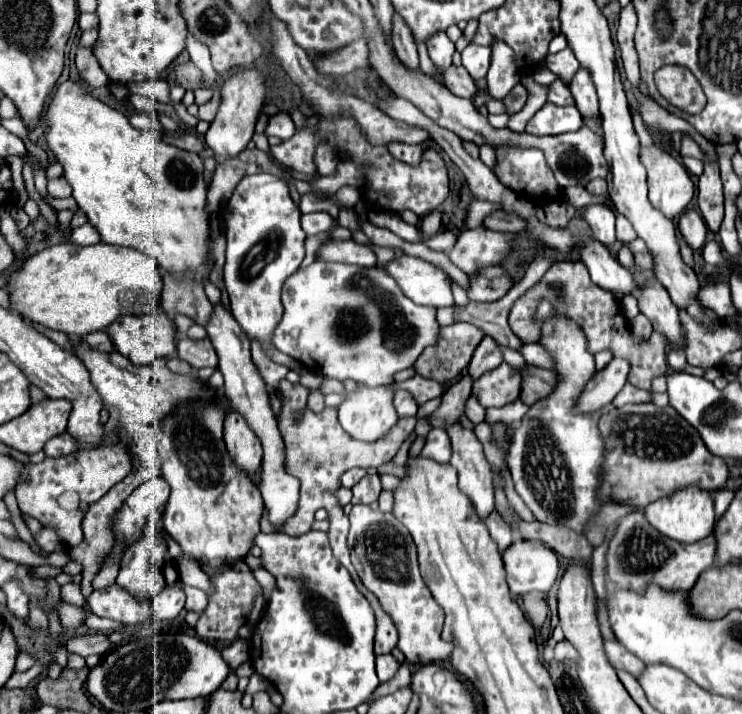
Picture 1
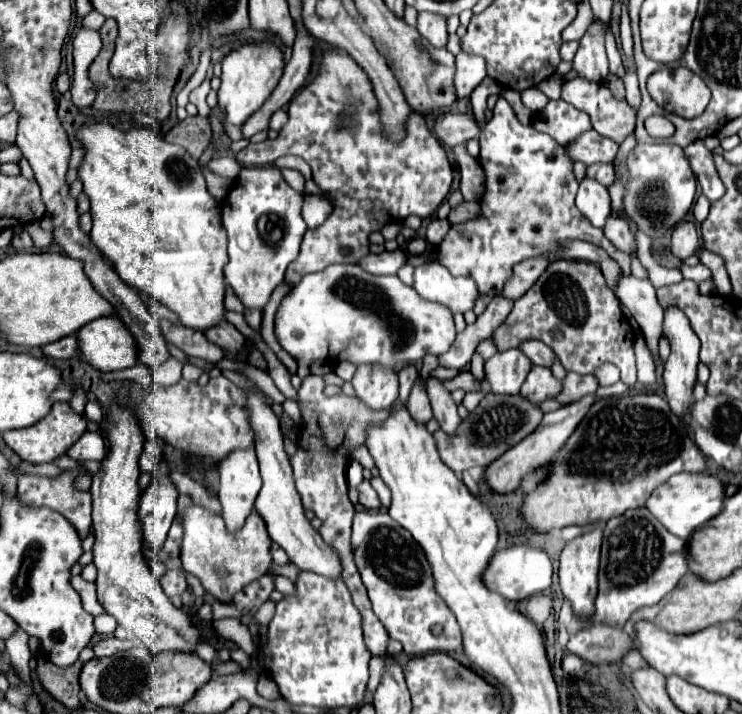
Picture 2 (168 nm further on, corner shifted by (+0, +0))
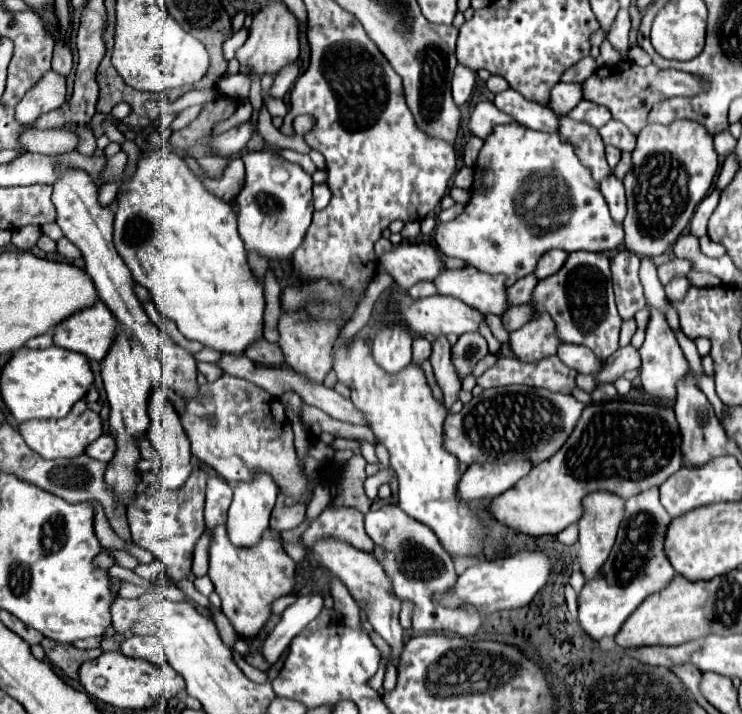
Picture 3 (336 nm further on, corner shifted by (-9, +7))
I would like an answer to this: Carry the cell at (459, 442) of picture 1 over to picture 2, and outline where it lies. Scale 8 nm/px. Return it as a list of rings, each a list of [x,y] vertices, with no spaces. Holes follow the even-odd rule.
[[[429,378],[427,380],[427,394],[433,408],[433,418],[439,422],[439,428],[445,434],[457,436],[457,430],[461,426],[461,418],[457,414],[457,404],[451,400],[451,394],[443,390],[441,380]]]

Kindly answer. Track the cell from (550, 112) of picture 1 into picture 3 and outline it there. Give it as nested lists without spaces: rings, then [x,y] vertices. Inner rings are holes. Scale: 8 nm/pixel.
[[[582,101],[576,109],[572,109],[572,111],[568,113],[568,117],[580,119],[580,121],[588,121],[588,123],[592,123],[596,129],[604,127],[604,125],[612,119],[608,107],[596,105],[596,103],[592,103],[592,101]]]

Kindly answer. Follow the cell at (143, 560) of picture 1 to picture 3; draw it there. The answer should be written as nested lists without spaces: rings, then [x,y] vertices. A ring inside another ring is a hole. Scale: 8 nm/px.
[[[152,387],[148,395],[148,417],[150,417],[150,427],[148,427],[148,441],[156,449],[156,453],[162,459],[162,473],[160,473],[160,485],[168,491],[176,491],[184,485],[188,475],[192,473],[192,463],[190,463],[190,443],[188,435],[184,435],[180,415],[176,413],[172,401],[166,397],[166,391],[162,387]]]

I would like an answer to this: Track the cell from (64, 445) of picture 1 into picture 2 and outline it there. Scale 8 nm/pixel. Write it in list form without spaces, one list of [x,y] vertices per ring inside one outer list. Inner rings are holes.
[[[85,432],[69,450],[67,456],[73,460],[103,460],[105,442],[97,432]]]

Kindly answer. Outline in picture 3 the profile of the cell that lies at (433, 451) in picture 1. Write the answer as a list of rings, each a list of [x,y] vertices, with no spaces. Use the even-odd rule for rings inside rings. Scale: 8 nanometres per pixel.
[[[506,385],[496,389],[484,389],[482,395],[472,397],[470,403],[466,403],[458,413],[450,413],[444,421],[444,449],[452,453],[460,463],[472,465],[472,463],[506,463],[510,459],[522,459],[530,461],[532,465],[542,463],[550,459],[572,435],[584,405],[576,401],[572,395],[564,393],[552,393],[542,387],[530,387],[530,385]]]

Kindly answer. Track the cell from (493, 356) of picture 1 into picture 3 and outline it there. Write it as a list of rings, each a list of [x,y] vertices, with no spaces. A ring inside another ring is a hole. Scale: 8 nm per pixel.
[[[574,251],[568,255],[564,267],[542,279],[534,289],[536,313],[548,311],[558,327],[562,343],[586,345],[596,353],[598,359],[608,359],[618,349],[618,335],[622,319],[616,311],[612,293],[612,271],[606,253],[598,251]]]

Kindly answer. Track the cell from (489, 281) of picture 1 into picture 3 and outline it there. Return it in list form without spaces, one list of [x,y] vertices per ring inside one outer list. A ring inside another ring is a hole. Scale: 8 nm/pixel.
[[[552,249],[552,251],[548,251],[546,255],[542,255],[542,259],[540,259],[538,267],[536,267],[536,277],[544,279],[544,277],[550,277],[552,273],[560,271],[560,267],[562,267],[564,261],[566,261],[566,257],[568,257],[568,253],[562,251],[562,249]]]

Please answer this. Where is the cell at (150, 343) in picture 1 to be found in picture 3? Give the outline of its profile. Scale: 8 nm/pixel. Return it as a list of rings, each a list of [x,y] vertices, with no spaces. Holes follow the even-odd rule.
[[[96,301],[92,307],[80,309],[60,321],[52,329],[52,341],[56,347],[78,351],[88,359],[100,361],[104,359],[104,351],[108,351],[108,343],[112,343],[112,331],[116,327],[118,323],[108,307]]]

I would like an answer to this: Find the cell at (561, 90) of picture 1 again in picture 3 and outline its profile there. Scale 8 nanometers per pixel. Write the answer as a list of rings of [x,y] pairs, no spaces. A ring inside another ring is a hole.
[[[622,61],[615,65],[604,65],[592,73],[592,77],[586,79],[584,83],[584,99],[600,103],[610,109],[612,117],[616,121],[622,121],[630,131],[640,133],[640,129],[646,125],[646,117],[650,109],[656,103],[662,103],[670,97],[684,97],[684,95],[696,95],[704,83],[700,79],[692,79],[692,75],[676,69],[660,69],[654,65],[648,67],[638,67],[636,63]]]

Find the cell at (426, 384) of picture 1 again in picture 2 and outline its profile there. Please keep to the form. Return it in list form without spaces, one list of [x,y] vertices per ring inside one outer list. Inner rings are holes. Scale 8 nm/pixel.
[[[463,370],[463,372],[459,372],[455,378],[451,378],[451,380],[443,380],[443,386],[449,390],[449,392],[453,392],[455,388],[463,388],[465,392],[475,392],[475,390],[479,390],[477,388],[477,382],[475,382],[475,378],[473,378],[473,374],[469,372],[469,370]]]

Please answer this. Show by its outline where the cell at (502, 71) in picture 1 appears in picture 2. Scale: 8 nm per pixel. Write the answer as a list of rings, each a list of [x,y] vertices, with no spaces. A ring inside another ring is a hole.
[[[505,98],[497,100],[491,120],[483,126],[479,144],[479,164],[487,174],[487,194],[483,194],[481,216],[463,224],[453,224],[437,246],[439,262],[453,276],[473,278],[479,294],[489,300],[503,288],[511,276],[513,264],[541,256],[543,252],[557,252],[559,240],[567,238],[579,238],[603,248],[619,262],[621,270],[629,274],[631,258],[619,254],[611,242],[607,242],[603,230],[595,230],[595,226],[575,210],[577,180],[561,144],[547,134],[535,132],[533,126],[523,126]]]

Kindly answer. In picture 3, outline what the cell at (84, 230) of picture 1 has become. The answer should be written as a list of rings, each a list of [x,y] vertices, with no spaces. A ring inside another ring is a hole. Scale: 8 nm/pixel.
[[[106,183],[104,187],[100,187],[100,203],[110,205],[116,199],[118,193],[118,183]]]

